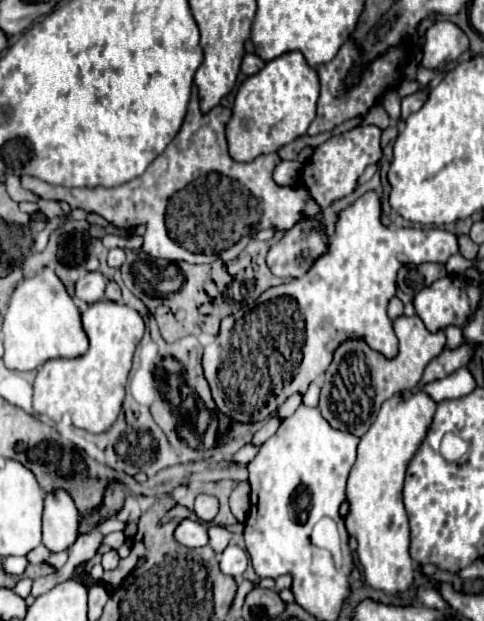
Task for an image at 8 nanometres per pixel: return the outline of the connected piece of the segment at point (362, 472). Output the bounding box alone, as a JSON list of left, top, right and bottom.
[345,390,437,594]

